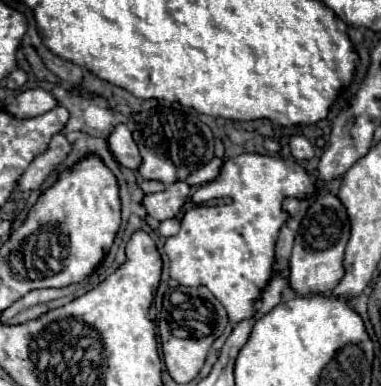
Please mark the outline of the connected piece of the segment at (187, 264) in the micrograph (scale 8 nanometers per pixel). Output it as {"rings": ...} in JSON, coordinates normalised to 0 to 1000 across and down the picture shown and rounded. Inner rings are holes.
{"rings":[[[656,396],[625,402],[593,417],[577,453],[562,469],[509,495],[504,505],[509,526],[525,526],[525,521],[572,521],[572,526],[551,536],[514,536],[488,547],[488,557],[478,562],[478,588],[467,609],[436,619],[430,655],[446,671],[451,723],[462,723],[472,738],[488,738],[488,744],[520,744],[520,738],[546,744],[562,759],[562,769],[572,769],[572,780],[583,780],[583,790],[593,795],[604,842],[593,847],[588,868],[577,868],[562,883],[556,899],[567,909],[577,909],[577,899],[588,894],[588,883],[598,878],[598,868],[630,832],[661,826],[672,816],[672,785],[682,780],[682,764],[693,744],[709,733],[714,712],[724,712],[714,697],[724,676],[719,635],[740,583],[756,573],[756,552],[740,536],[745,516],[756,510],[808,516],[808,510],[824,510],[824,495],[829,484],[814,469],[808,448],[772,412],[730,412],[709,402],[656,402]]]}

